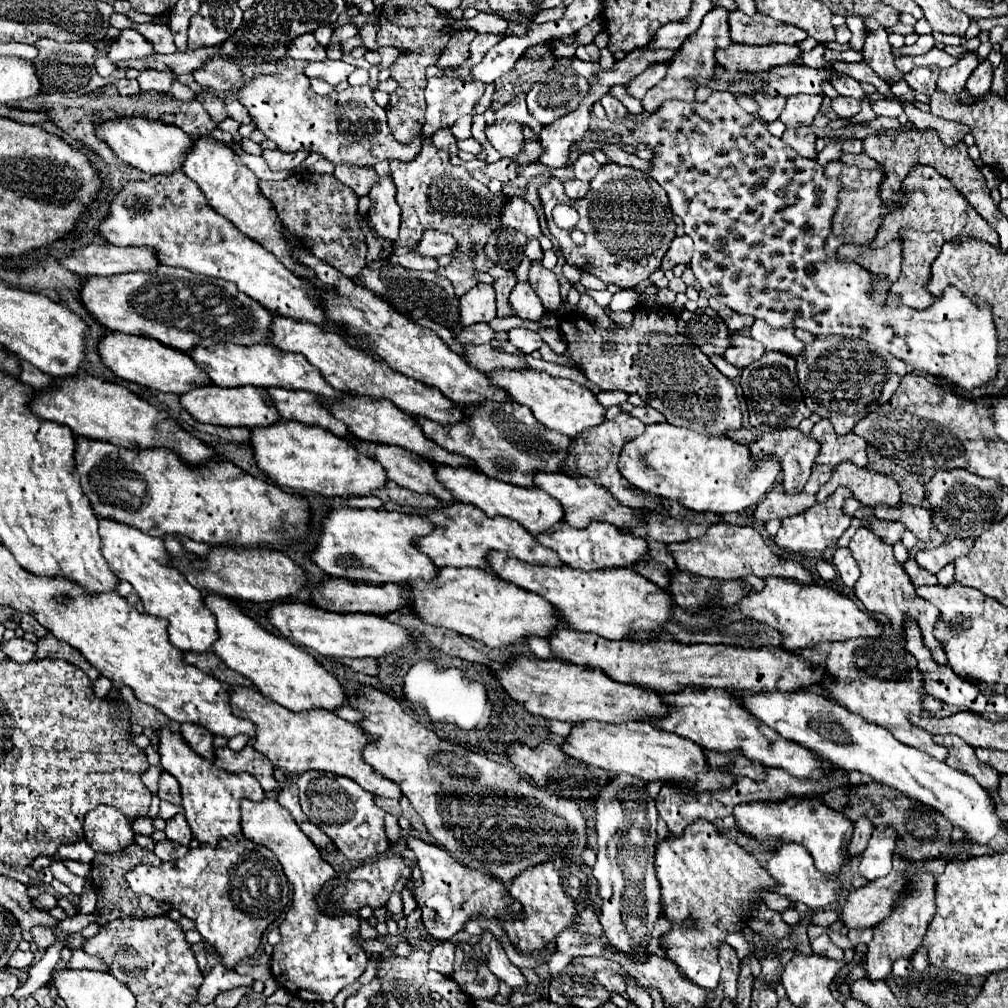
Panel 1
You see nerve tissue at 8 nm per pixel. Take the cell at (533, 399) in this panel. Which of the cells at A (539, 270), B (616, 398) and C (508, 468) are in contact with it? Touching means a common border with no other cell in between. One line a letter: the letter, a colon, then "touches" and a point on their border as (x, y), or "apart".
A: apart
B: touches (600, 401)
C: touches (540, 421)

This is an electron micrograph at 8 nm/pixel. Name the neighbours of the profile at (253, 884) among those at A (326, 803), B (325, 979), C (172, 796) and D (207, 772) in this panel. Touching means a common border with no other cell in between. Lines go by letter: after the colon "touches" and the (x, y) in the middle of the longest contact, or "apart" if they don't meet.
A: apart
B: touches (280, 865)
C: apart
D: touches (228, 838)

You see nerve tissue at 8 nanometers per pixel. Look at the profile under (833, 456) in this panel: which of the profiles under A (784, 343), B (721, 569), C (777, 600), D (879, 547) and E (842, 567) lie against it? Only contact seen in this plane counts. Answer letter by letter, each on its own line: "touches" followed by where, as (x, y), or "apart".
A: apart
B: apart
C: apart
D: apart
E: apart

